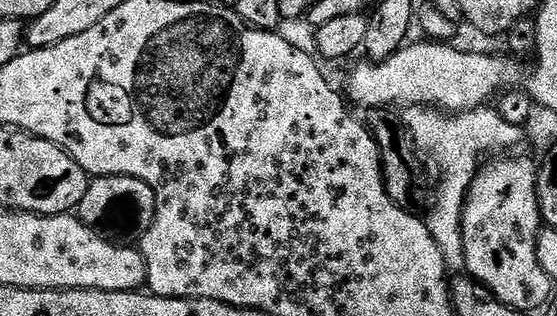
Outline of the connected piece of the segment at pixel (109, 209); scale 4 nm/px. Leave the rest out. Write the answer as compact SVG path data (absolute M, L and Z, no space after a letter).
M129 176L89 179L78 209L80 220L113 242L139 242L156 223L156 195L146 182Z

